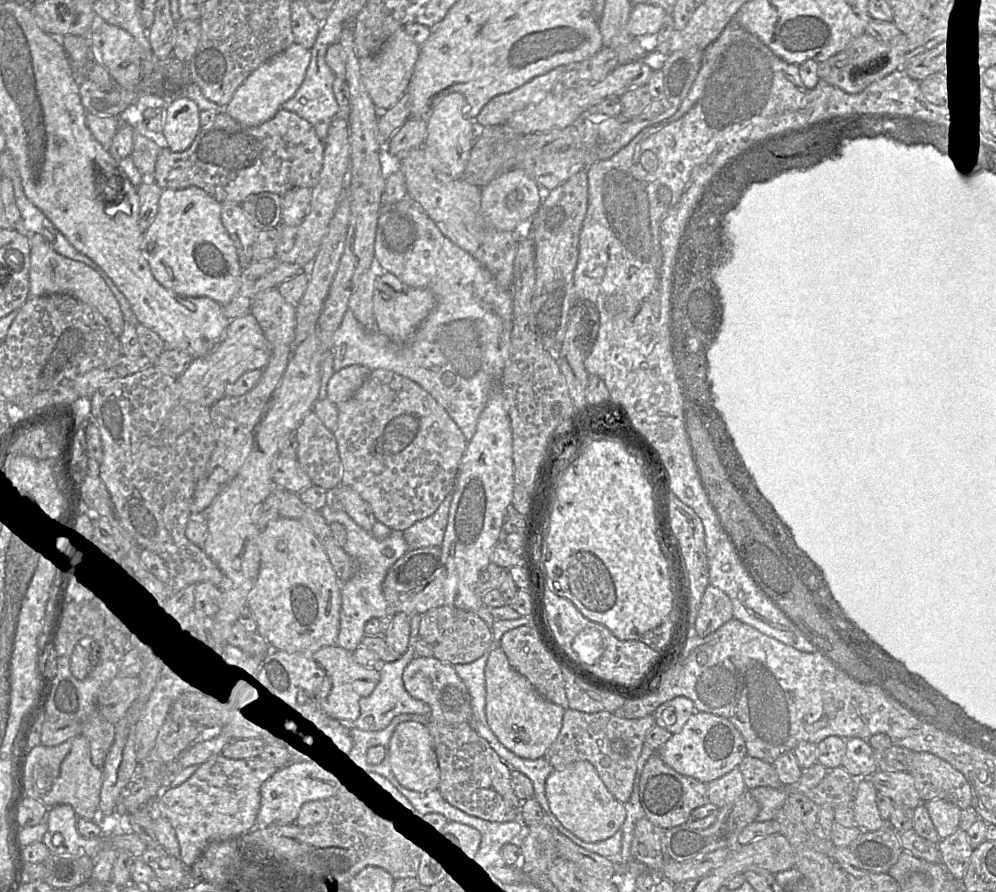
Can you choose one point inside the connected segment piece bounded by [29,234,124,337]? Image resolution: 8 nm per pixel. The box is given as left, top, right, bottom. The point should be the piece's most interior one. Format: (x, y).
(50, 273)

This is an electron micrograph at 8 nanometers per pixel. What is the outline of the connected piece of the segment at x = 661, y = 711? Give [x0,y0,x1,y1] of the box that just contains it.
[653,696,697,733]

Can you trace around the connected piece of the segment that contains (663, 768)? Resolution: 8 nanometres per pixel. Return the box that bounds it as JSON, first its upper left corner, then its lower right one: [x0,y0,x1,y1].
[639,753,709,830]

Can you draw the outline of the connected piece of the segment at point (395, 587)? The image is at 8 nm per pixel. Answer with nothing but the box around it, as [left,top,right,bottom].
[382,546,446,615]

